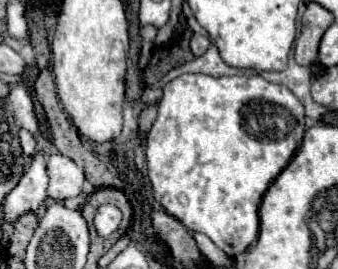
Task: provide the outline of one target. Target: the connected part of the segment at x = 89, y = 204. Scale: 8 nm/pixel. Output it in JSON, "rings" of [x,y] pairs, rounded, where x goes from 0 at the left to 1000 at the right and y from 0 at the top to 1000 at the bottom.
{"rings":[[[293,699],[293,706],[281,706],[269,721],[269,736],[251,751],[251,766],[240,773],[240,796],[251,803],[263,840],[275,840],[275,803],[281,803],[281,788],[299,758],[340,758],[364,788],[364,825],[358,825],[352,855],[328,870],[328,877],[364,877],[376,840],[382,840],[382,818],[388,818],[388,766],[382,766],[370,721],[346,699]]]}

